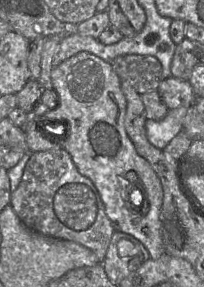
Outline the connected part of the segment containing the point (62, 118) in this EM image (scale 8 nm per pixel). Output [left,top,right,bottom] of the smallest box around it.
[41,52,165,259]

